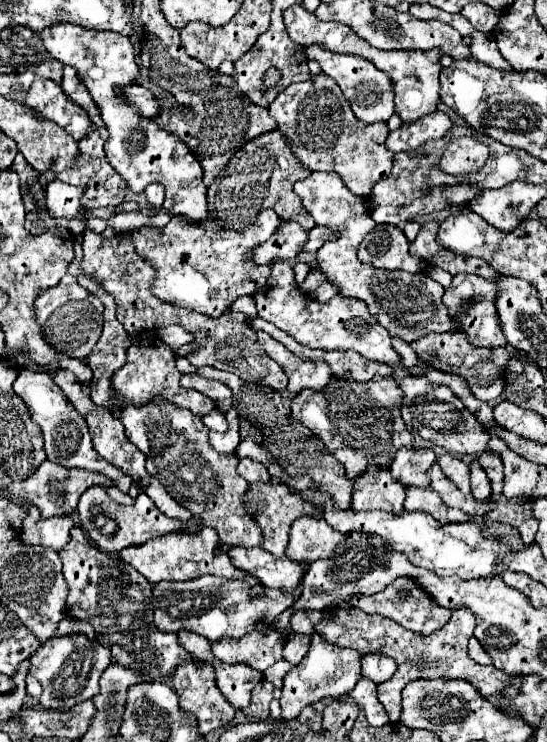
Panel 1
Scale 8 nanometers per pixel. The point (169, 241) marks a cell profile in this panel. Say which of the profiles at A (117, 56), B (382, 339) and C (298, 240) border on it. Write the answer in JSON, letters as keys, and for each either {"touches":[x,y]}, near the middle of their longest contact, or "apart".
{"A":{"touches":[189,219]},"B":{"touches":[266,281]},"C":{"touches":[261,244]}}

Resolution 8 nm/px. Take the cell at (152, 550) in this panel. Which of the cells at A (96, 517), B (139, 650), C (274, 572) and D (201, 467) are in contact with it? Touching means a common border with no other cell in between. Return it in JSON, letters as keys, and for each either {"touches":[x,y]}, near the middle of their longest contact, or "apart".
{"A":{"touches":[149,540]},"B":{"touches":[136,569]},"C":{"touches":[241,568]},"D":{"touches":[214,530]}}

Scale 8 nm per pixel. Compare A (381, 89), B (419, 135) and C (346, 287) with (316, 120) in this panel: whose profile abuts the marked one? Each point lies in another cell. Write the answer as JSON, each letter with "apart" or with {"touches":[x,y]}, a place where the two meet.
{"A":{"touches":[349,102]},"B":{"touches":[386,145]},"C":{"touches":[342,182]}}

